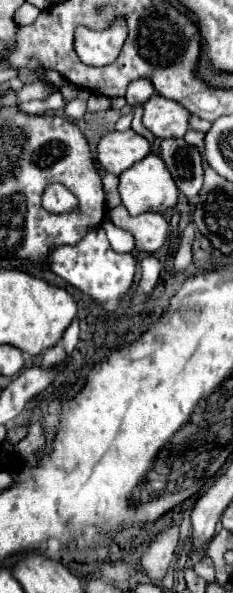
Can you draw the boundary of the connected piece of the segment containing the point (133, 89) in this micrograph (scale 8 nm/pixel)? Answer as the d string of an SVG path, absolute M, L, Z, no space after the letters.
M133 80L129 86L127 86L127 94L125 94L125 100L129 106L137 106L137 104L145 104L151 96L153 96L155 88L149 80Z

